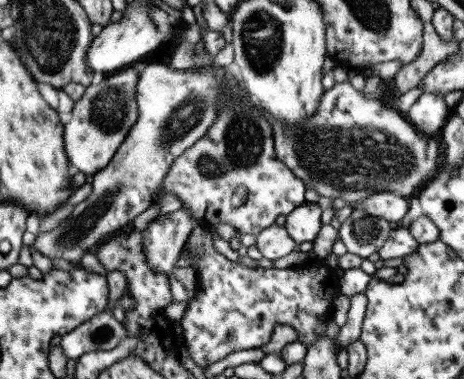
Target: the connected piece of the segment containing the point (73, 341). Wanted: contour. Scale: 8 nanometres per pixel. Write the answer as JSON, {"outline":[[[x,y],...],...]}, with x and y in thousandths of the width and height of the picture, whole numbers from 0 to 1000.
{"outline":[[[222,818],[198,834],[192,844],[177,850],[144,881],[129,884],[127,905],[121,921],[138,934],[147,947],[168,947],[177,934],[200,926],[226,926],[248,918],[256,900],[272,889],[272,865],[237,826],[235,818]]]}

